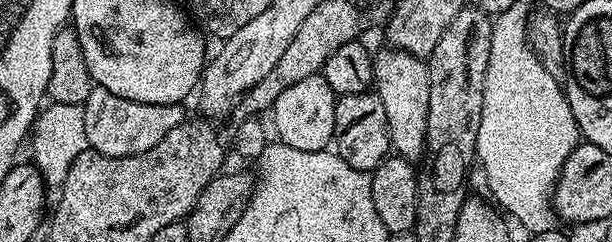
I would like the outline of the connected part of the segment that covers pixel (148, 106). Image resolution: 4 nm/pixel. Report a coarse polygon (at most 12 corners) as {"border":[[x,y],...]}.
{"border":[[94,86],[90,148],[147,153],[187,119],[181,103],[127,101]]}

